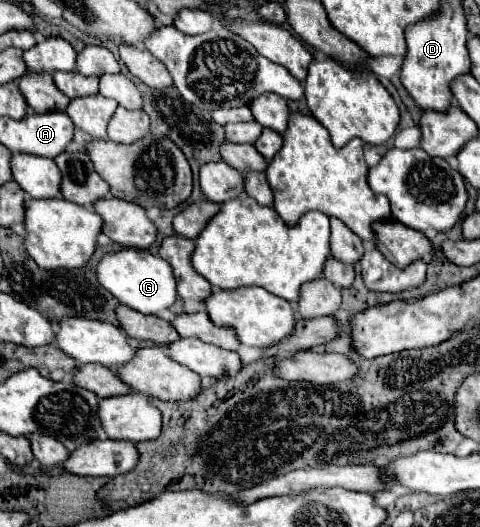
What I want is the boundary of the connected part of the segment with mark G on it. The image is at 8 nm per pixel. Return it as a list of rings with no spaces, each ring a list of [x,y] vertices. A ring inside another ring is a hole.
[[[123,248],[105,256],[97,266],[97,278],[121,304],[143,314],[159,314],[171,308],[177,300],[177,280],[173,270],[165,260],[161,260],[161,256],[155,256],[149,250]]]

